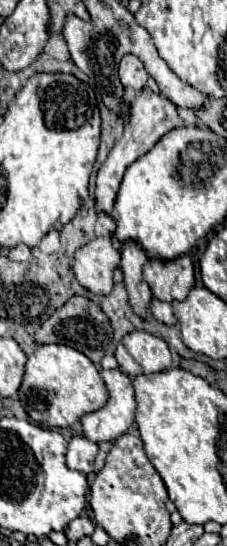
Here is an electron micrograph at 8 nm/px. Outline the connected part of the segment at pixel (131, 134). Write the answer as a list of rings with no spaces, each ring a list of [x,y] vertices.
[[[148,86],[140,92],[140,96],[136,98],[136,102],[130,108],[130,118],[128,118],[128,126],[124,128],[124,136],[114,144],[114,148],[110,150],[106,162],[102,164],[102,168],[98,170],[98,178],[96,178],[96,210],[98,212],[110,212],[116,200],[116,192],[118,186],[122,182],[122,176],[126,172],[126,168],[138,160],[140,156],[144,156],[146,152],[150,152],[150,148],[154,148],[154,144],[170,130],[180,128],[182,126],[182,118],[178,116],[178,108],[164,98],[160,92],[152,92]]]

